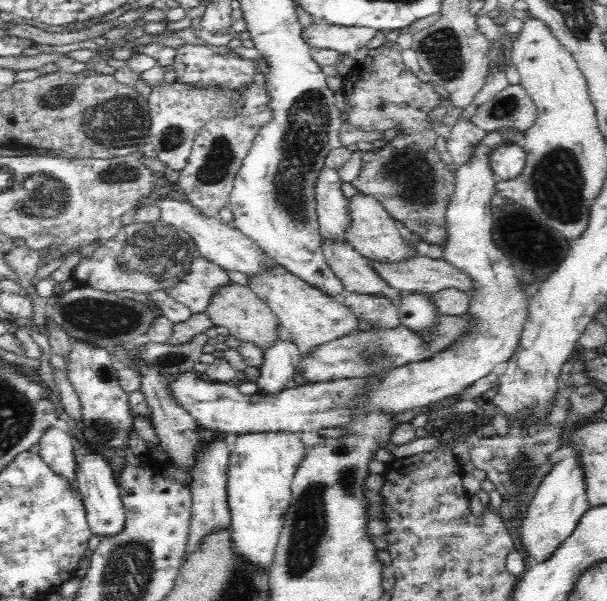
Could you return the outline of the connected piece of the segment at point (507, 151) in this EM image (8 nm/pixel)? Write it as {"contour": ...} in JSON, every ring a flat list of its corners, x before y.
{"contour":[[499,143,486,154,486,162,500,180,509,180,521,174,526,163,524,148,517,143]]}

